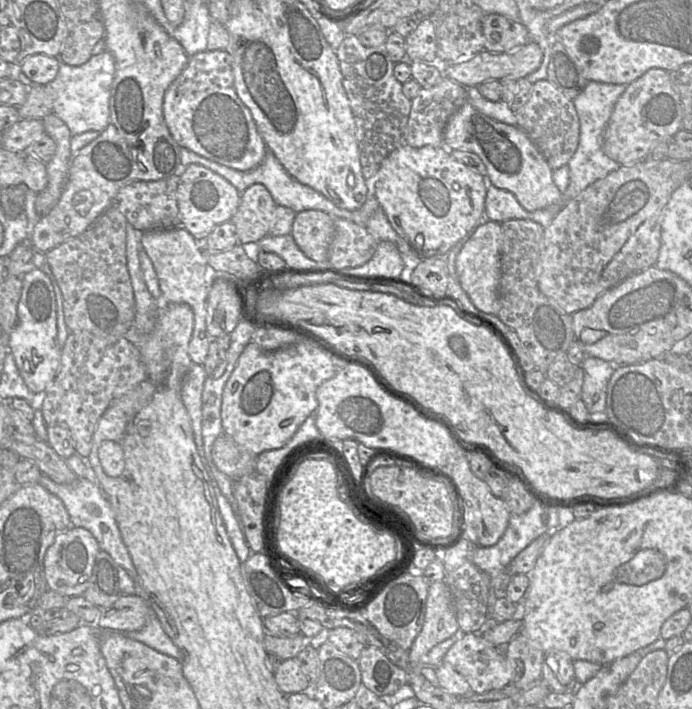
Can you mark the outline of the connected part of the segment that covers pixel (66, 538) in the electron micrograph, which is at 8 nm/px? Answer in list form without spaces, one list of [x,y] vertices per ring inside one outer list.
[[[71,526],[56,536],[44,557],[44,576],[48,589],[59,593],[65,598],[82,596],[89,587],[94,560],[100,551],[97,540],[86,529]]]

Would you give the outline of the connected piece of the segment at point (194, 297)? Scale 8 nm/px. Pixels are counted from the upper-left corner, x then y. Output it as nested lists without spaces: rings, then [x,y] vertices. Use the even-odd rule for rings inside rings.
[[[181,226],[168,229],[145,231],[141,233],[140,241],[143,249],[154,266],[161,291],[159,311],[163,303],[185,303],[194,313],[194,329],[188,345],[188,354],[194,364],[203,365],[212,338],[207,334],[207,298],[217,275],[206,260],[205,250],[185,228]]]

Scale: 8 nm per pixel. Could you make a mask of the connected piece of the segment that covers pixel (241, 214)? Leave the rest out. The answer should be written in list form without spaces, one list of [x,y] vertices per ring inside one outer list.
[[[253,184],[243,191],[230,220],[235,227],[238,242],[258,242],[269,235],[276,206],[270,192],[262,184]]]

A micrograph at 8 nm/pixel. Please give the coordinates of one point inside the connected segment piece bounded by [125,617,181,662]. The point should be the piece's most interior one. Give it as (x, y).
(152, 634)

